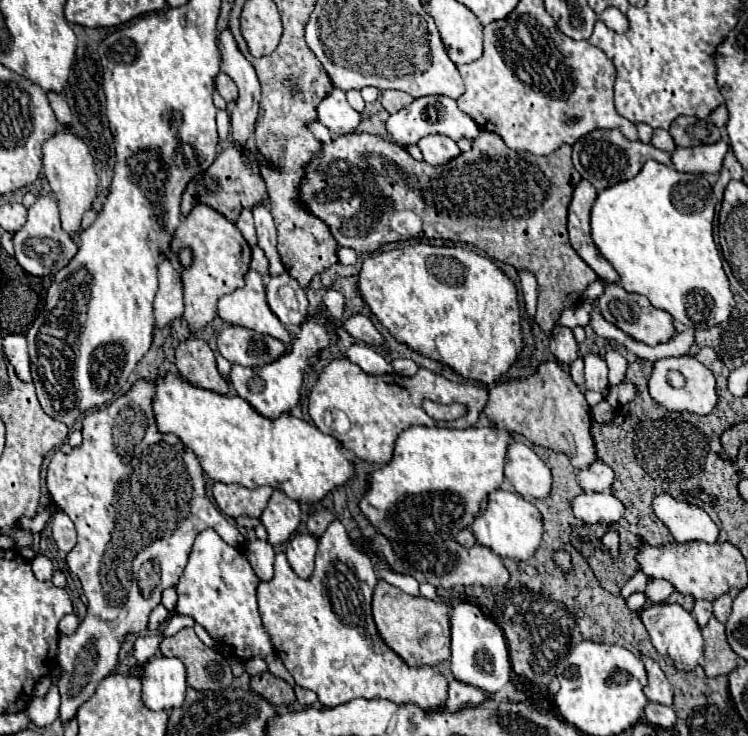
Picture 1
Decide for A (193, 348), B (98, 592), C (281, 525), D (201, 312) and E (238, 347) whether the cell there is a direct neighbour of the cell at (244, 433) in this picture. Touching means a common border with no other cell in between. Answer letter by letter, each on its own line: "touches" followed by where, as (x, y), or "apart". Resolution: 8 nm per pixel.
A: touches (201, 386)
B: touches (170, 433)
C: touches (287, 494)
D: apart
E: apart

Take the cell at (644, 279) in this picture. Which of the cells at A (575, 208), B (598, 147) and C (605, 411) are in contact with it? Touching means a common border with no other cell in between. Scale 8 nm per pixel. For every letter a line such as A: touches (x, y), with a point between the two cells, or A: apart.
A: touches (595, 243)
B: touches (637, 172)
C: apart

